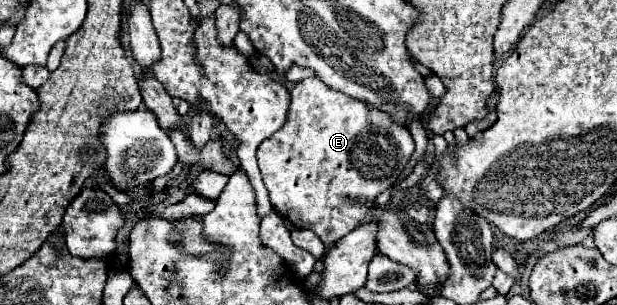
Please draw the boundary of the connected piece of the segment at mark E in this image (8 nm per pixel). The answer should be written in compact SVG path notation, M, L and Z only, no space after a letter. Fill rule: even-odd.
M314 77L296 83L296 87L290 91L286 125L282 125L282 129L274 133L274 137L268 137L258 147L256 155L264 185L270 193L272 207L294 227L314 231L320 241L330 247L346 233L356 229L360 223L364 223L370 211L366 209L366 205L352 203L352 199L364 197L366 201L374 201L398 179L412 153L414 139L410 131L402 125L394 125L390 113L382 113L370 105L364 105L364 101L334 91Z

